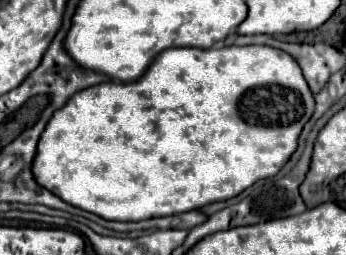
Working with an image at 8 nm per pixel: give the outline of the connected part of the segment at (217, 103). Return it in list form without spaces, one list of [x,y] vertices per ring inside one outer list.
[[[223,41],[217,42],[208,50],[200,48],[170,48],[160,52],[156,56],[154,64],[144,72],[144,76],[130,84],[114,84],[104,82],[92,88],[86,88],[84,92],[78,92],[60,108],[60,112],[54,112],[52,120],[46,124],[46,130],[42,132],[38,140],[38,152],[32,162],[32,176],[38,186],[46,188],[54,196],[62,198],[64,202],[92,212],[104,220],[118,220],[118,222],[138,222],[148,220],[156,216],[172,216],[190,212],[196,208],[202,208],[212,202],[228,200],[244,192],[248,186],[252,186],[256,180],[274,176],[290,158],[290,154],[298,146],[298,134],[302,126],[310,120],[314,112],[314,96],[302,76],[300,66],[296,60],[276,48],[270,46],[225,46]]]

